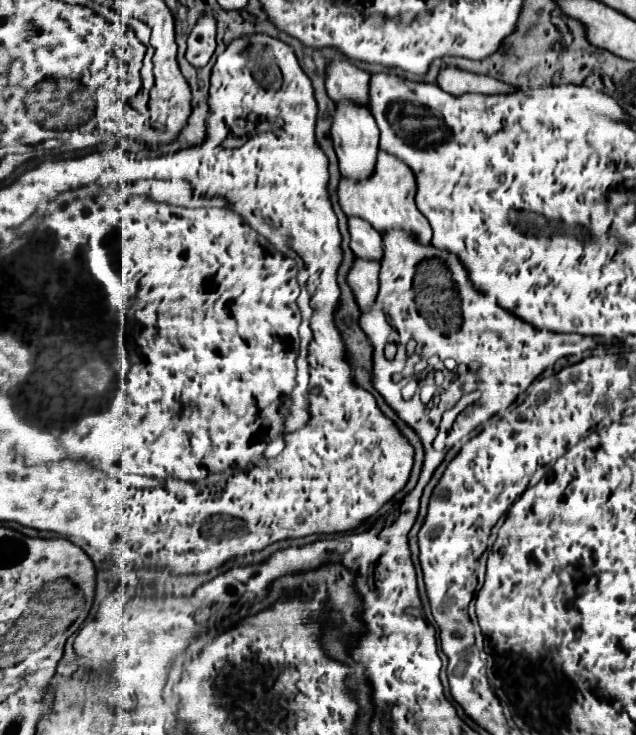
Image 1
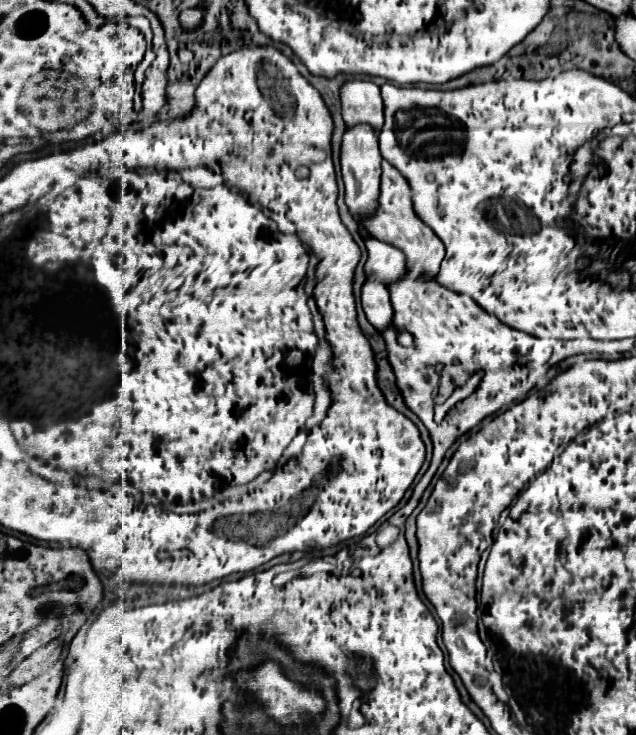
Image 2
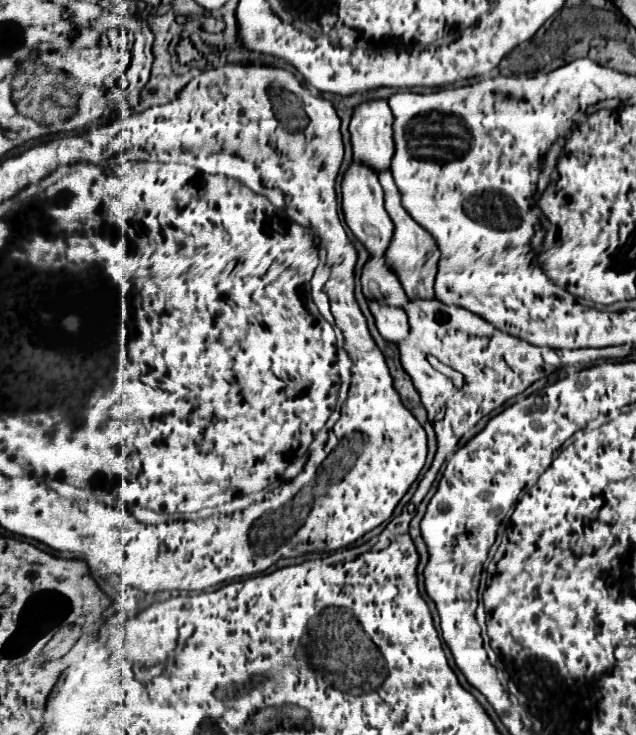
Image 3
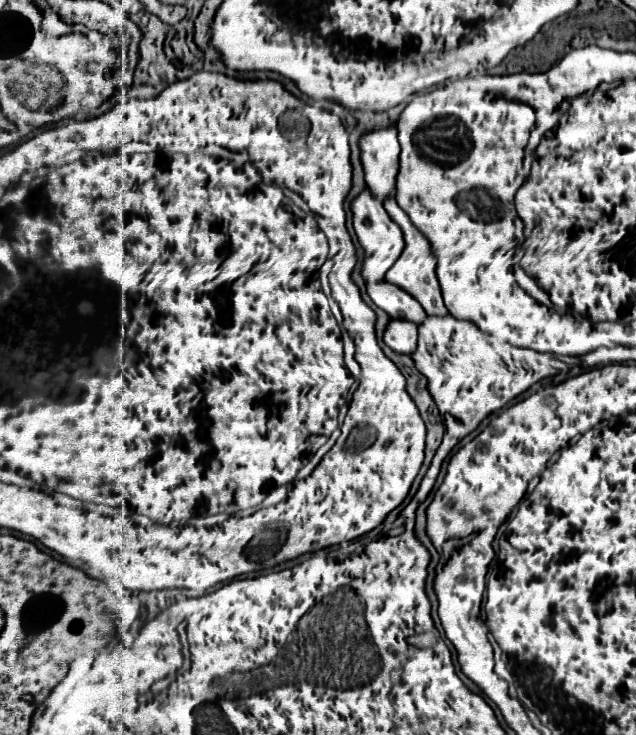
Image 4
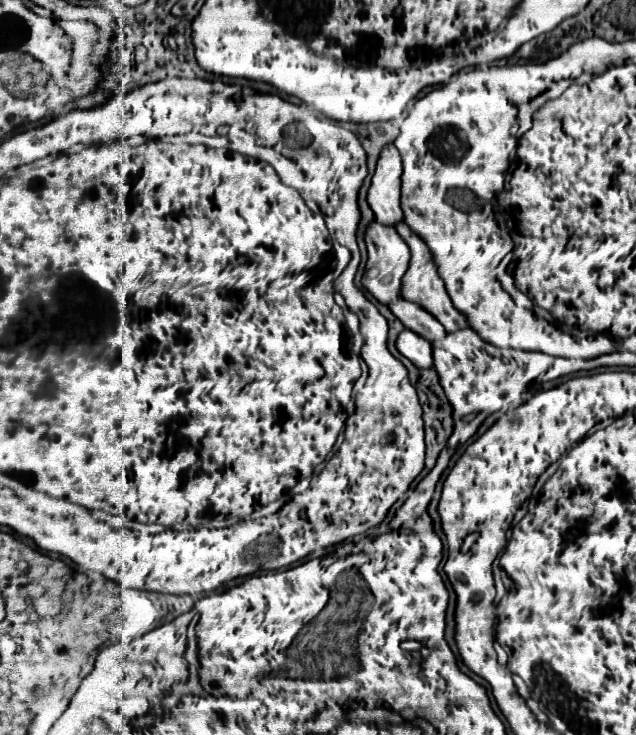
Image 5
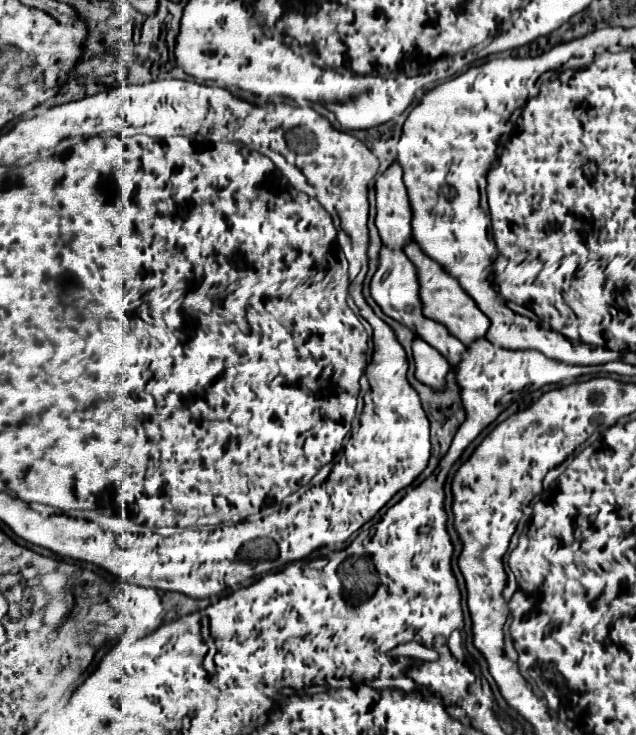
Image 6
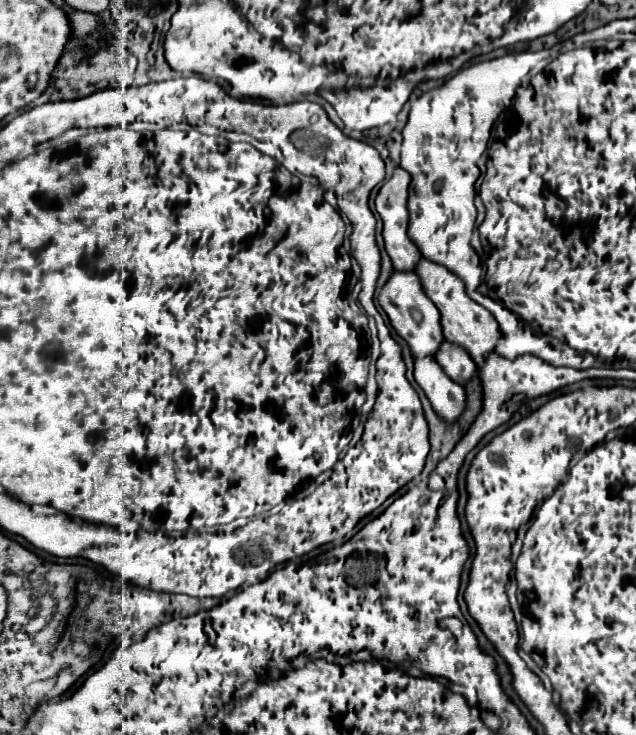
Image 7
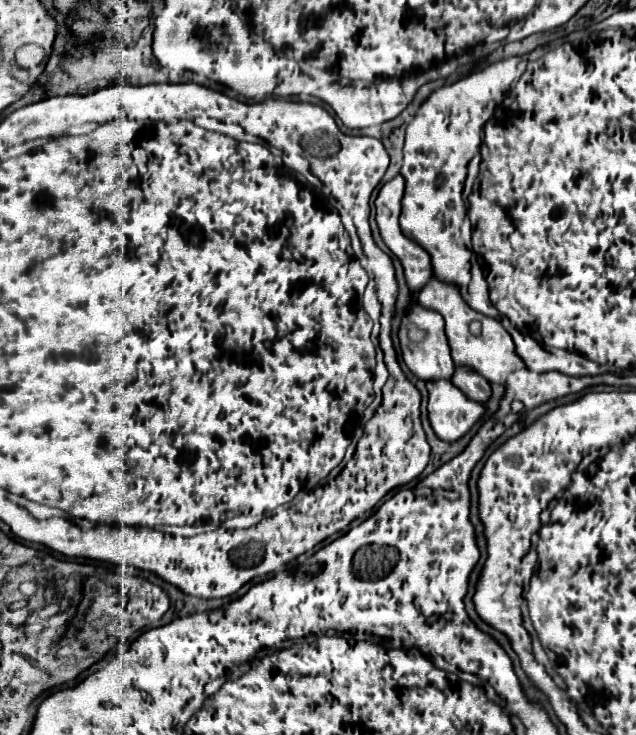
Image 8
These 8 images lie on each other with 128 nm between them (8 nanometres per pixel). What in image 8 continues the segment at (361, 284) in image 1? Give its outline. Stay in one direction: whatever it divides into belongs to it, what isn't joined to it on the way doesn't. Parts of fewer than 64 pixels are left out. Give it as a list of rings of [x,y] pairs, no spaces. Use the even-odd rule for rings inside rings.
[[[430,382],[428,392],[428,418],[444,442],[460,440],[484,416],[484,406],[468,400],[450,382]]]

